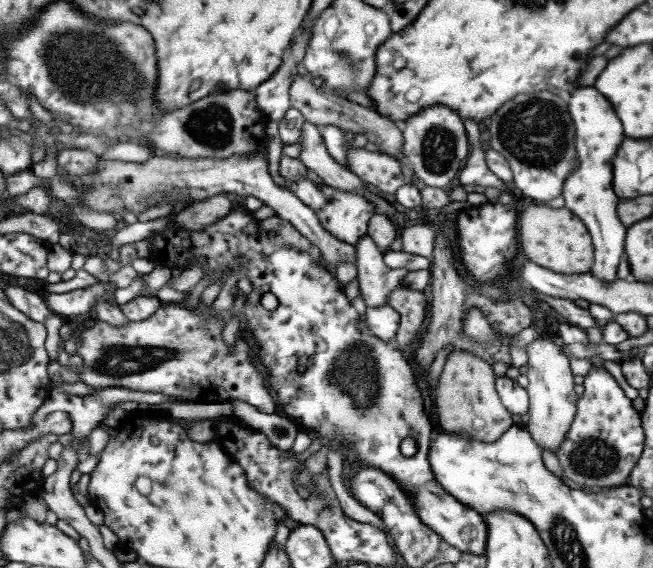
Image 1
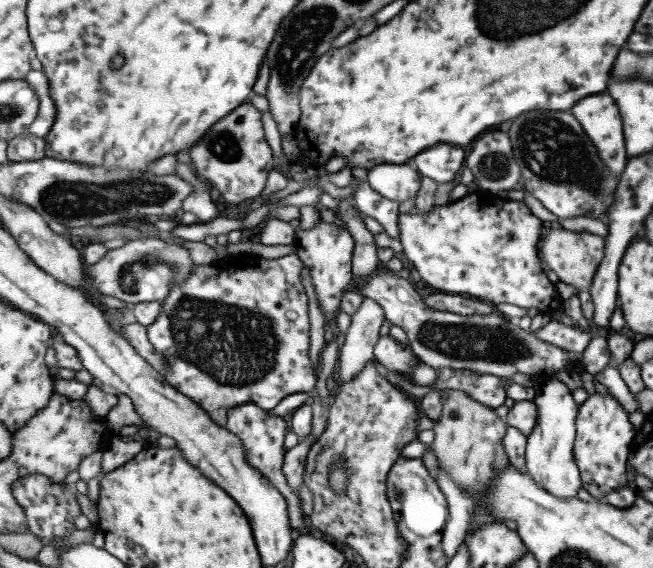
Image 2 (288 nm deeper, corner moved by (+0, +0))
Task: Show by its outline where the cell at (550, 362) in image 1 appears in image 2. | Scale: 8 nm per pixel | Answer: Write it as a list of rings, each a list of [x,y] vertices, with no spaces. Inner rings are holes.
[[[541,376],[543,380],[535,384],[535,402],[539,420],[535,430],[527,436],[525,448],[525,470],[527,474],[543,486],[555,498],[575,498],[581,488],[581,472],[573,458],[575,442],[575,422],[577,422],[577,404],[571,398],[569,388],[555,376]]]

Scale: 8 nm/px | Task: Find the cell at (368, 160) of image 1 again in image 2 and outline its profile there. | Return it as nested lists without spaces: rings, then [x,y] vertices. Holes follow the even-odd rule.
[[[379,164],[369,172],[369,186],[393,202],[407,202],[421,192],[421,174],[413,164]]]

